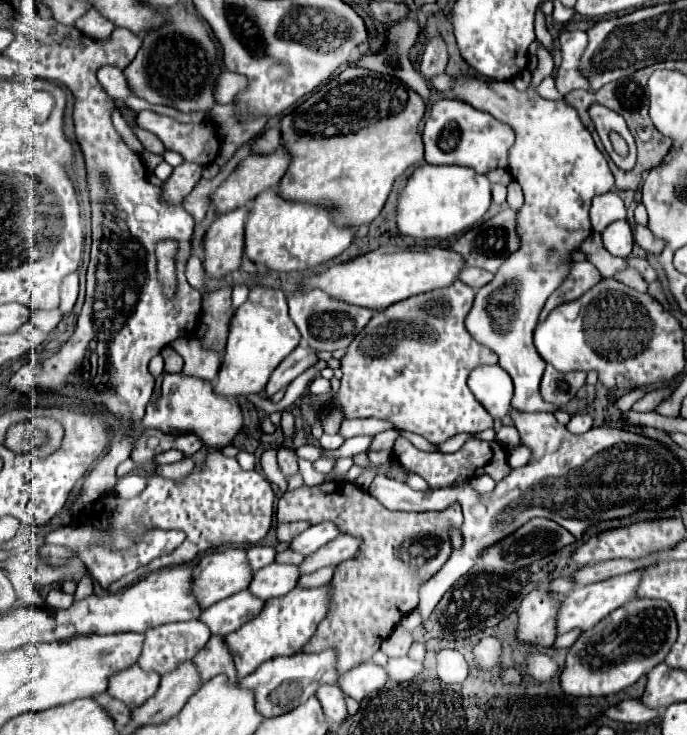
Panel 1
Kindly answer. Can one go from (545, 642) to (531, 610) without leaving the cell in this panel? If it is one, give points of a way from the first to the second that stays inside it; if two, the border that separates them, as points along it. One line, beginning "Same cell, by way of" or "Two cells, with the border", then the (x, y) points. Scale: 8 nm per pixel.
Same cell, by way of (534, 626)

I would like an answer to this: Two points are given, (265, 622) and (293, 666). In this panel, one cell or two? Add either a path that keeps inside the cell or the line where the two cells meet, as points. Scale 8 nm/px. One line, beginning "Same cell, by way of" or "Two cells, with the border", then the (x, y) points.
Two cells, with the border (238, 678), (249, 676), (261, 664), (273, 660), (273, 658), (289, 657), (300, 653)

